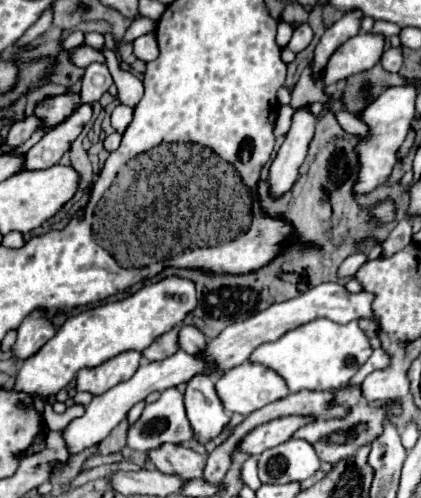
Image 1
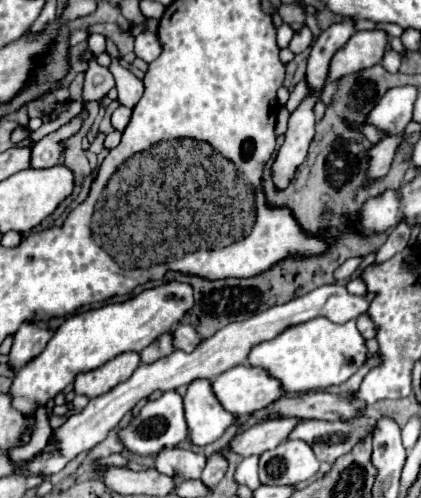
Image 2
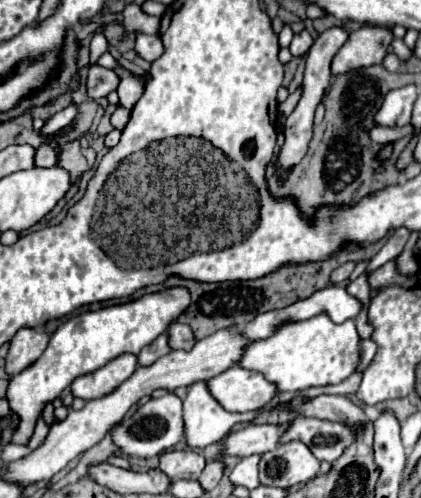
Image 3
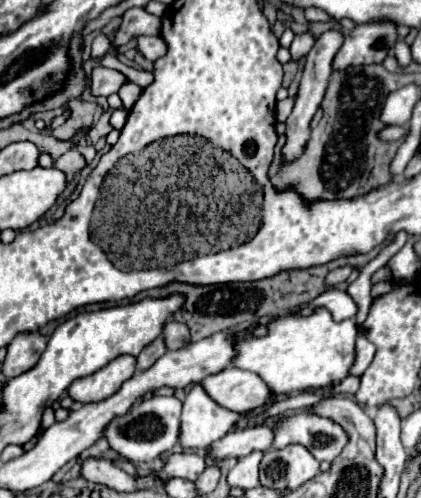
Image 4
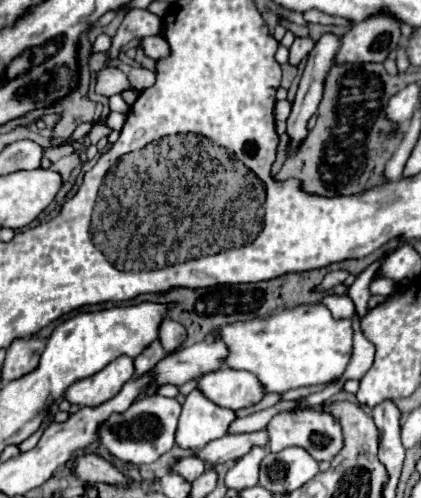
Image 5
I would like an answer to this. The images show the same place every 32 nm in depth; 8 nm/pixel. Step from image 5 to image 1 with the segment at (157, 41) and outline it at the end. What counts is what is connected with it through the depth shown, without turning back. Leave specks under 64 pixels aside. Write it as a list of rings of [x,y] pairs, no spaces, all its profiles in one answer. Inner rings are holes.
[[[146,34],[146,36],[140,36],[134,40],[134,54],[136,58],[140,60],[154,60],[158,56],[158,44],[156,44],[156,36],[154,34]]]

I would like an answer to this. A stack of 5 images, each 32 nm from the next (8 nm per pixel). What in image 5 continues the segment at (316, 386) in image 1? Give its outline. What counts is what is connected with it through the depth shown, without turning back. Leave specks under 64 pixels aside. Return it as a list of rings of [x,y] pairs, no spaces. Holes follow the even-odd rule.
[[[320,304],[296,306],[266,318],[236,322],[220,328],[218,334],[230,348],[226,364],[256,374],[266,392],[278,394],[340,380],[350,362],[354,338],[352,320],[334,320],[330,310]]]

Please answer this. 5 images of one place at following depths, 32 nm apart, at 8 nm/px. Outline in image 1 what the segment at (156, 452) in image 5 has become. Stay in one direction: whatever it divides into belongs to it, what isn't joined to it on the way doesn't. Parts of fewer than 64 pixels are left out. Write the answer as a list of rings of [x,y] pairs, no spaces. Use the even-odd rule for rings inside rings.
[[[168,388],[160,394],[160,398],[152,404],[146,404],[144,406],[144,412],[140,416],[140,420],[128,428],[128,438],[126,438],[126,444],[132,448],[132,450],[140,450],[140,452],[148,452],[164,442],[172,442],[172,444],[182,444],[182,442],[188,442],[192,440],[192,426],[188,424],[188,418],[186,418],[186,410],[184,410],[184,400],[182,400],[182,394],[178,388]]]

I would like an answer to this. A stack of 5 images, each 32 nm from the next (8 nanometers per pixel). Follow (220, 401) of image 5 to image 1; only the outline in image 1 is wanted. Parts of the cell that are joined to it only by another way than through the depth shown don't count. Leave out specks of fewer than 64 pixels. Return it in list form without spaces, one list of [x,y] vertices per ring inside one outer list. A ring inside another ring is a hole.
[[[252,362],[224,372],[222,378],[216,380],[216,392],[226,410],[246,416],[290,394],[288,384],[284,384],[284,380],[276,376],[276,372]]]

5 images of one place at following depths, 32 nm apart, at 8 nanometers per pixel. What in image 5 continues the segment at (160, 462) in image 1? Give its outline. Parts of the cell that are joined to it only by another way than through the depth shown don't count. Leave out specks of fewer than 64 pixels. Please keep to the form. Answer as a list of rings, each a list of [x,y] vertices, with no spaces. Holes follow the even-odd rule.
[[[190,454],[190,456],[184,456],[184,458],[176,458],[176,460],[170,464],[170,468],[172,468],[172,472],[180,474],[184,480],[194,482],[194,480],[206,470],[206,464],[204,464],[198,456]]]

